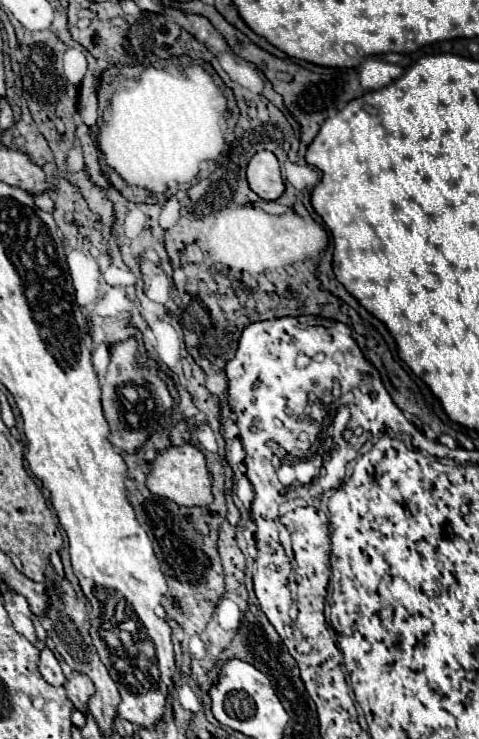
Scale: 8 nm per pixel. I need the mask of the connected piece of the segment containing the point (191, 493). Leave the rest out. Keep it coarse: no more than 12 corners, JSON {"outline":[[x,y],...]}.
{"outline":[[191,443],[151,463],[147,487],[177,505],[213,503],[205,455]]}

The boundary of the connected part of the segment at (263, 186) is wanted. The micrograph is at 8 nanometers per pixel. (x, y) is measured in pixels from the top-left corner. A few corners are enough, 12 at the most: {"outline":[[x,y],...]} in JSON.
{"outline":[[271,151],[247,165],[251,189],[265,201],[283,195],[279,161]]}

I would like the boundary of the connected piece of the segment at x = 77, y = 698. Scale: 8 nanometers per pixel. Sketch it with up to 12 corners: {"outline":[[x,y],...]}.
{"outline":[[75,673],[65,689],[73,705],[87,715],[95,687],[87,677]]}

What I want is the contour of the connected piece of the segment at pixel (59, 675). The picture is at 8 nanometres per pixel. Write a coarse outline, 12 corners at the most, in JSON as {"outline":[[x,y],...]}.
{"outline":[[49,647],[41,651],[39,673],[51,685],[63,685],[65,675]]}

